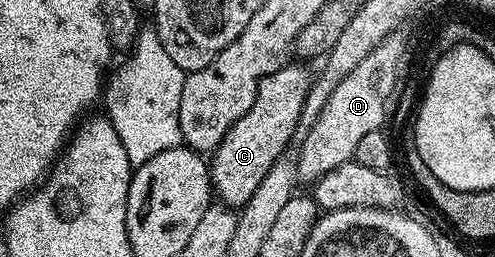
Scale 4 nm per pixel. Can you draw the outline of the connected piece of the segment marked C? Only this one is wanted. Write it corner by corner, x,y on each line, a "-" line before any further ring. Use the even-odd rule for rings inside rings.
285,64
278,72
267,74
264,77
260,82
258,96
254,100
250,112
246,112
246,116
242,116
242,120
234,123
228,135
222,140
222,144
211,155
210,177
215,197
229,208
242,208
247,204
250,196
254,196
254,192
258,189
258,184
262,184
266,172
270,172
270,168
278,159
285,157
287,150
284,149
291,144
296,130
301,129
300,113
303,110
307,92
313,86
314,78
312,74
308,75
308,70
304,67
307,65
292,65

